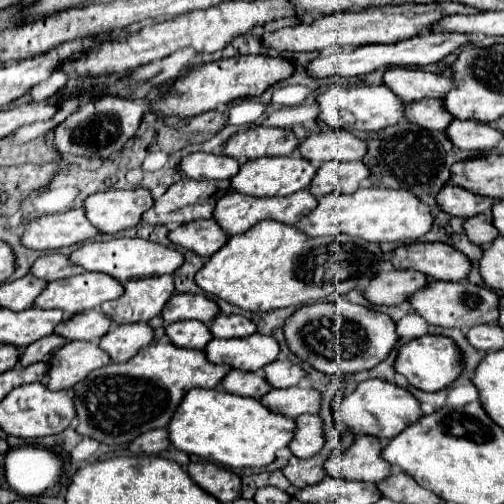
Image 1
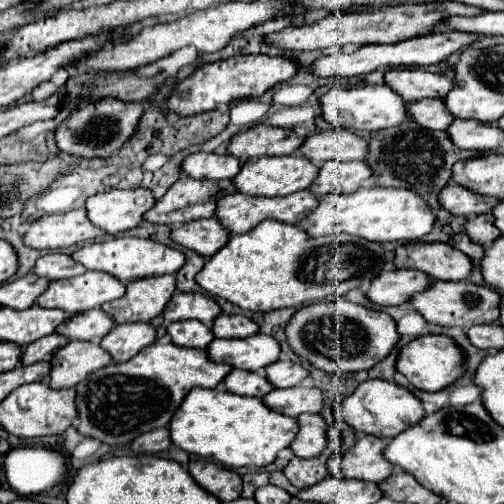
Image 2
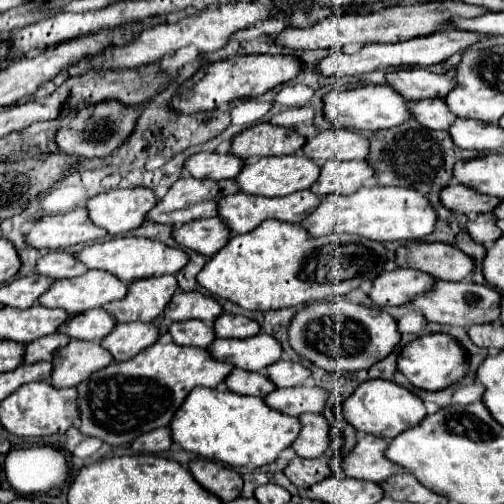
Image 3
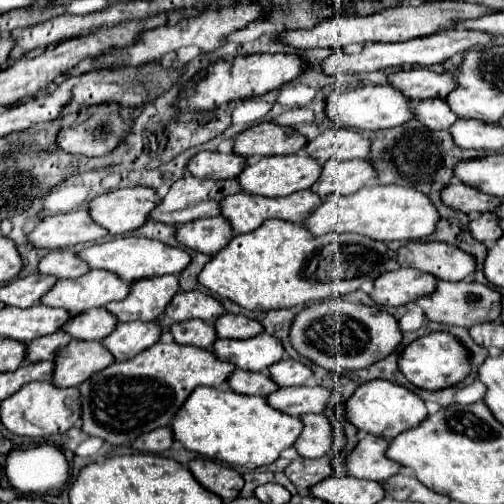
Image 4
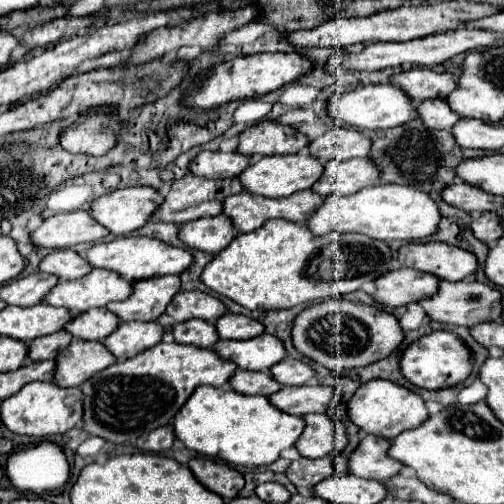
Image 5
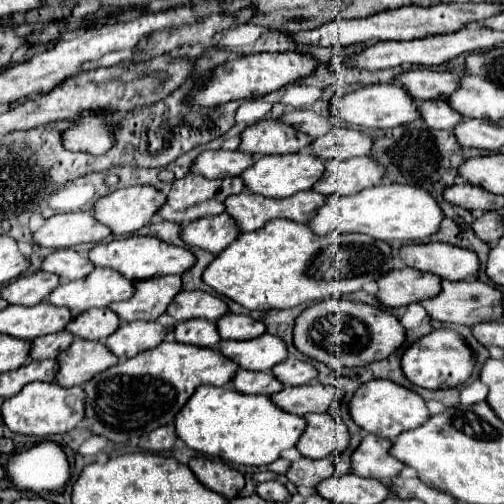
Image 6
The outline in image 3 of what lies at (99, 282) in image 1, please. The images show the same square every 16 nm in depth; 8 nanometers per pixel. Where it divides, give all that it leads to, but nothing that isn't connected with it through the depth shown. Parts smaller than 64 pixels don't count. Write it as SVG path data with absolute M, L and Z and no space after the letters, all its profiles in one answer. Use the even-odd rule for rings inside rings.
M88 270L72 280L56 280L40 298L38 304L46 308L62 308L70 316L84 310L102 306L110 300L120 300L124 296L126 284L120 282L110 272Z

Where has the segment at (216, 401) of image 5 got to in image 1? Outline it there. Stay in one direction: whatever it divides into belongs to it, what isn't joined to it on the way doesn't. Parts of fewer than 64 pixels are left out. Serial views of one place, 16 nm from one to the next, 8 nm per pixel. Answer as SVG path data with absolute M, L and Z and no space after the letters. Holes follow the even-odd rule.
M192 388L186 394L180 408L174 412L172 420L168 422L168 438L176 450L200 456L208 462L224 464L226 468L262 468L262 466L272 464L276 458L276 450L288 446L288 442L294 436L294 430L296 430L294 420L270 412L256 398L234 396L234 394L228 394L220 388L216 388L216 390Z

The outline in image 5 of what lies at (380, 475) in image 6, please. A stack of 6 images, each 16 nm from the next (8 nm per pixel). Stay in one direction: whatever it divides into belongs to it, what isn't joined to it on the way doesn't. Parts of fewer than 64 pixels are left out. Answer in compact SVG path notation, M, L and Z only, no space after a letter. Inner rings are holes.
M366 434L348 458L348 474L378 482L386 482L390 476L396 476L402 464L386 454L388 448L388 440Z

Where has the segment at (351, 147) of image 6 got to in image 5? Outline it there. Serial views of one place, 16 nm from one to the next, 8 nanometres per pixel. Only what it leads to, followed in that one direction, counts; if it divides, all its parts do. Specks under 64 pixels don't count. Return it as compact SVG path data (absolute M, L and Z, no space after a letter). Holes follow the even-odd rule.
M334 126L316 140L308 144L310 156L326 164L328 160L352 160L352 158L366 158L370 154L372 142L362 136L358 130Z

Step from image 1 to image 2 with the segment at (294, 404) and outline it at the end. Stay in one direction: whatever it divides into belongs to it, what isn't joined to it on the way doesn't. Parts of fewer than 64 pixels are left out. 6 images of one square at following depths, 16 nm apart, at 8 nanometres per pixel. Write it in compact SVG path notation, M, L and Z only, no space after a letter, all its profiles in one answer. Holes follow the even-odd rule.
M292 386L282 390L276 388L262 398L262 402L270 410L290 418L296 418L304 412L318 414L322 410L322 400L324 400L324 392L320 392L318 388L304 388L304 386Z

